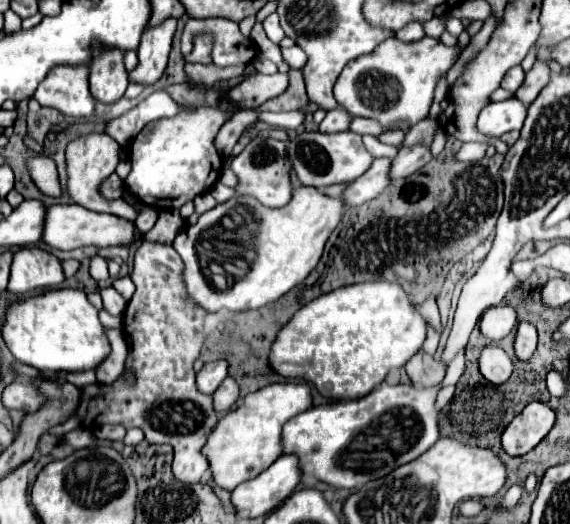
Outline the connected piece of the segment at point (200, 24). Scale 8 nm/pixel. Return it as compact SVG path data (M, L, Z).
M224 17L208 19L188 19L182 31L182 55L188 55L192 49L192 37L200 31L210 31L214 35L212 61L218 67L246 65L256 57L256 49L250 37L244 37L236 21Z

